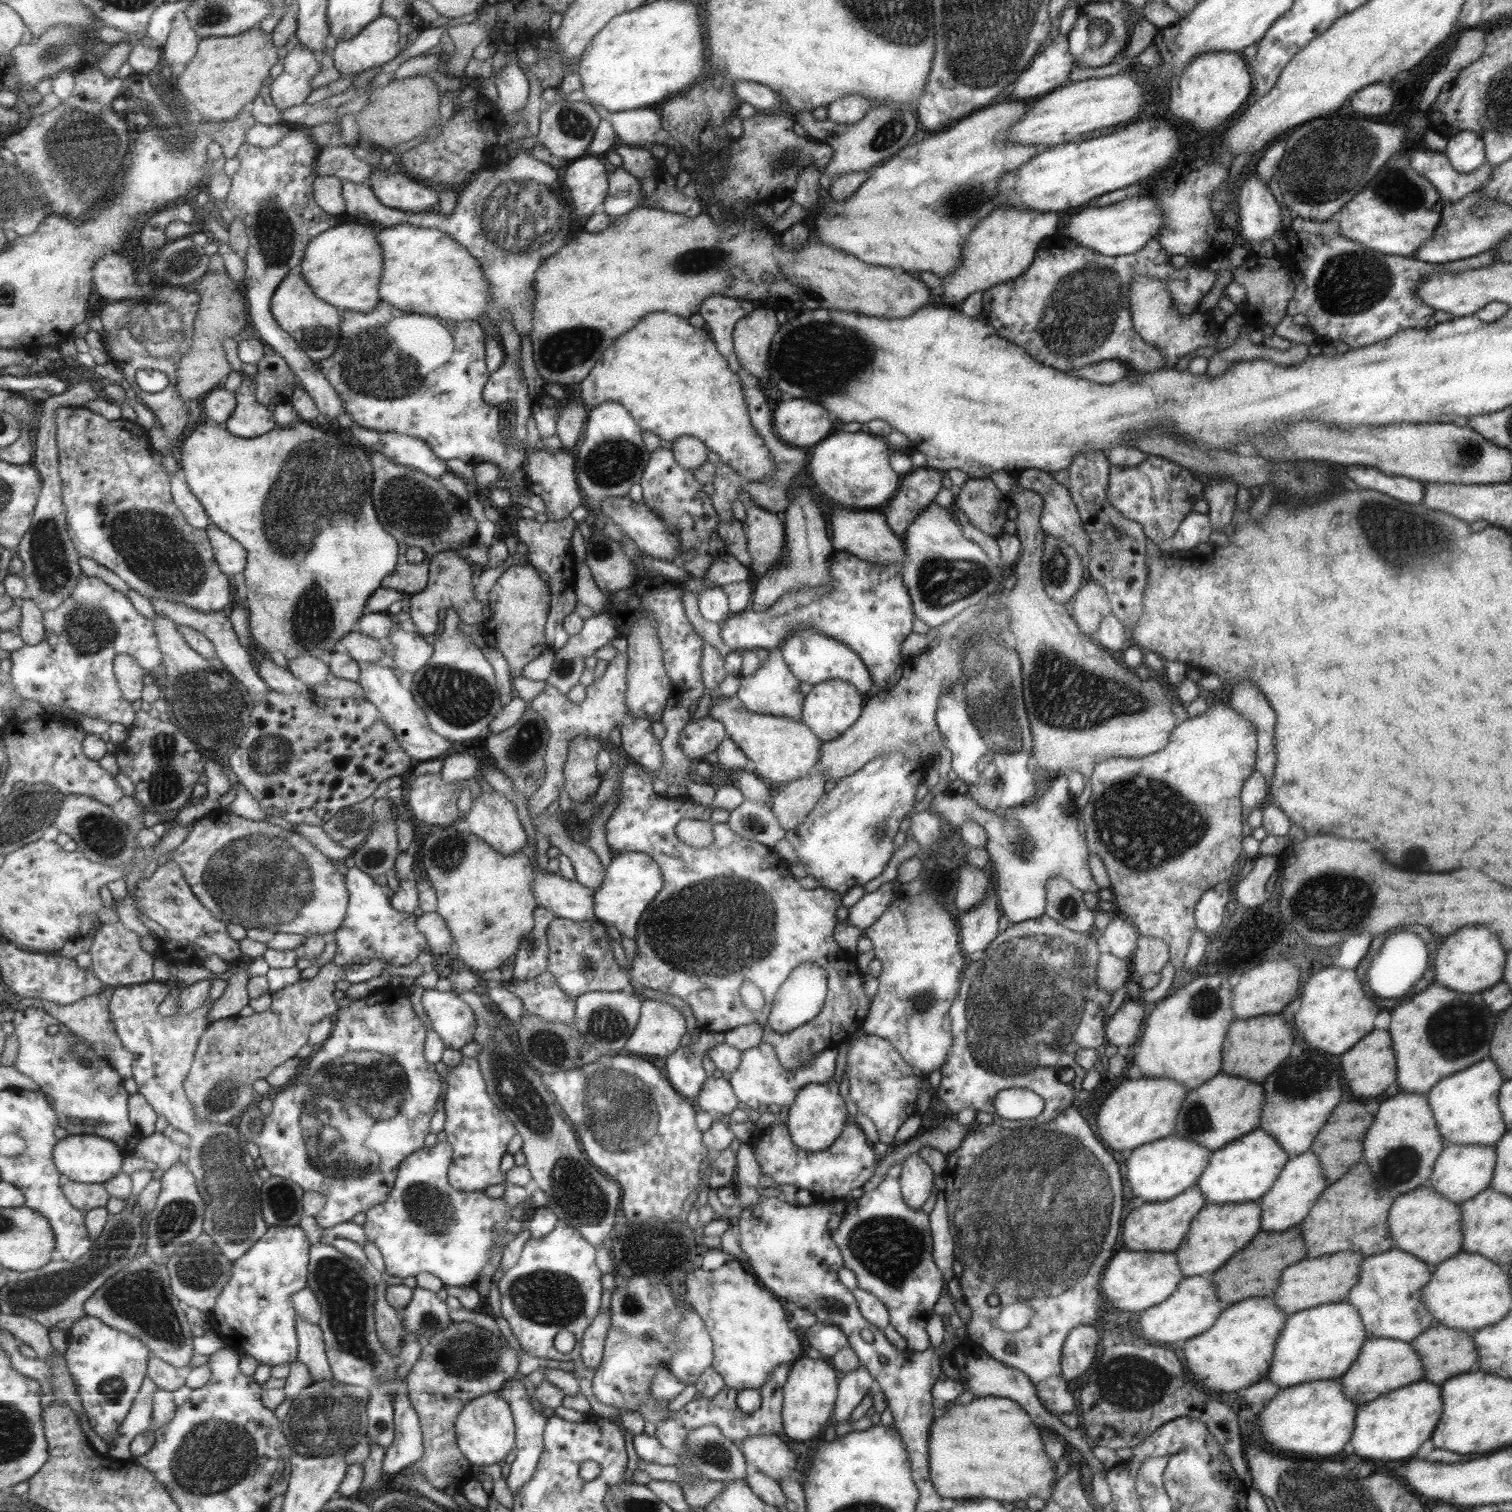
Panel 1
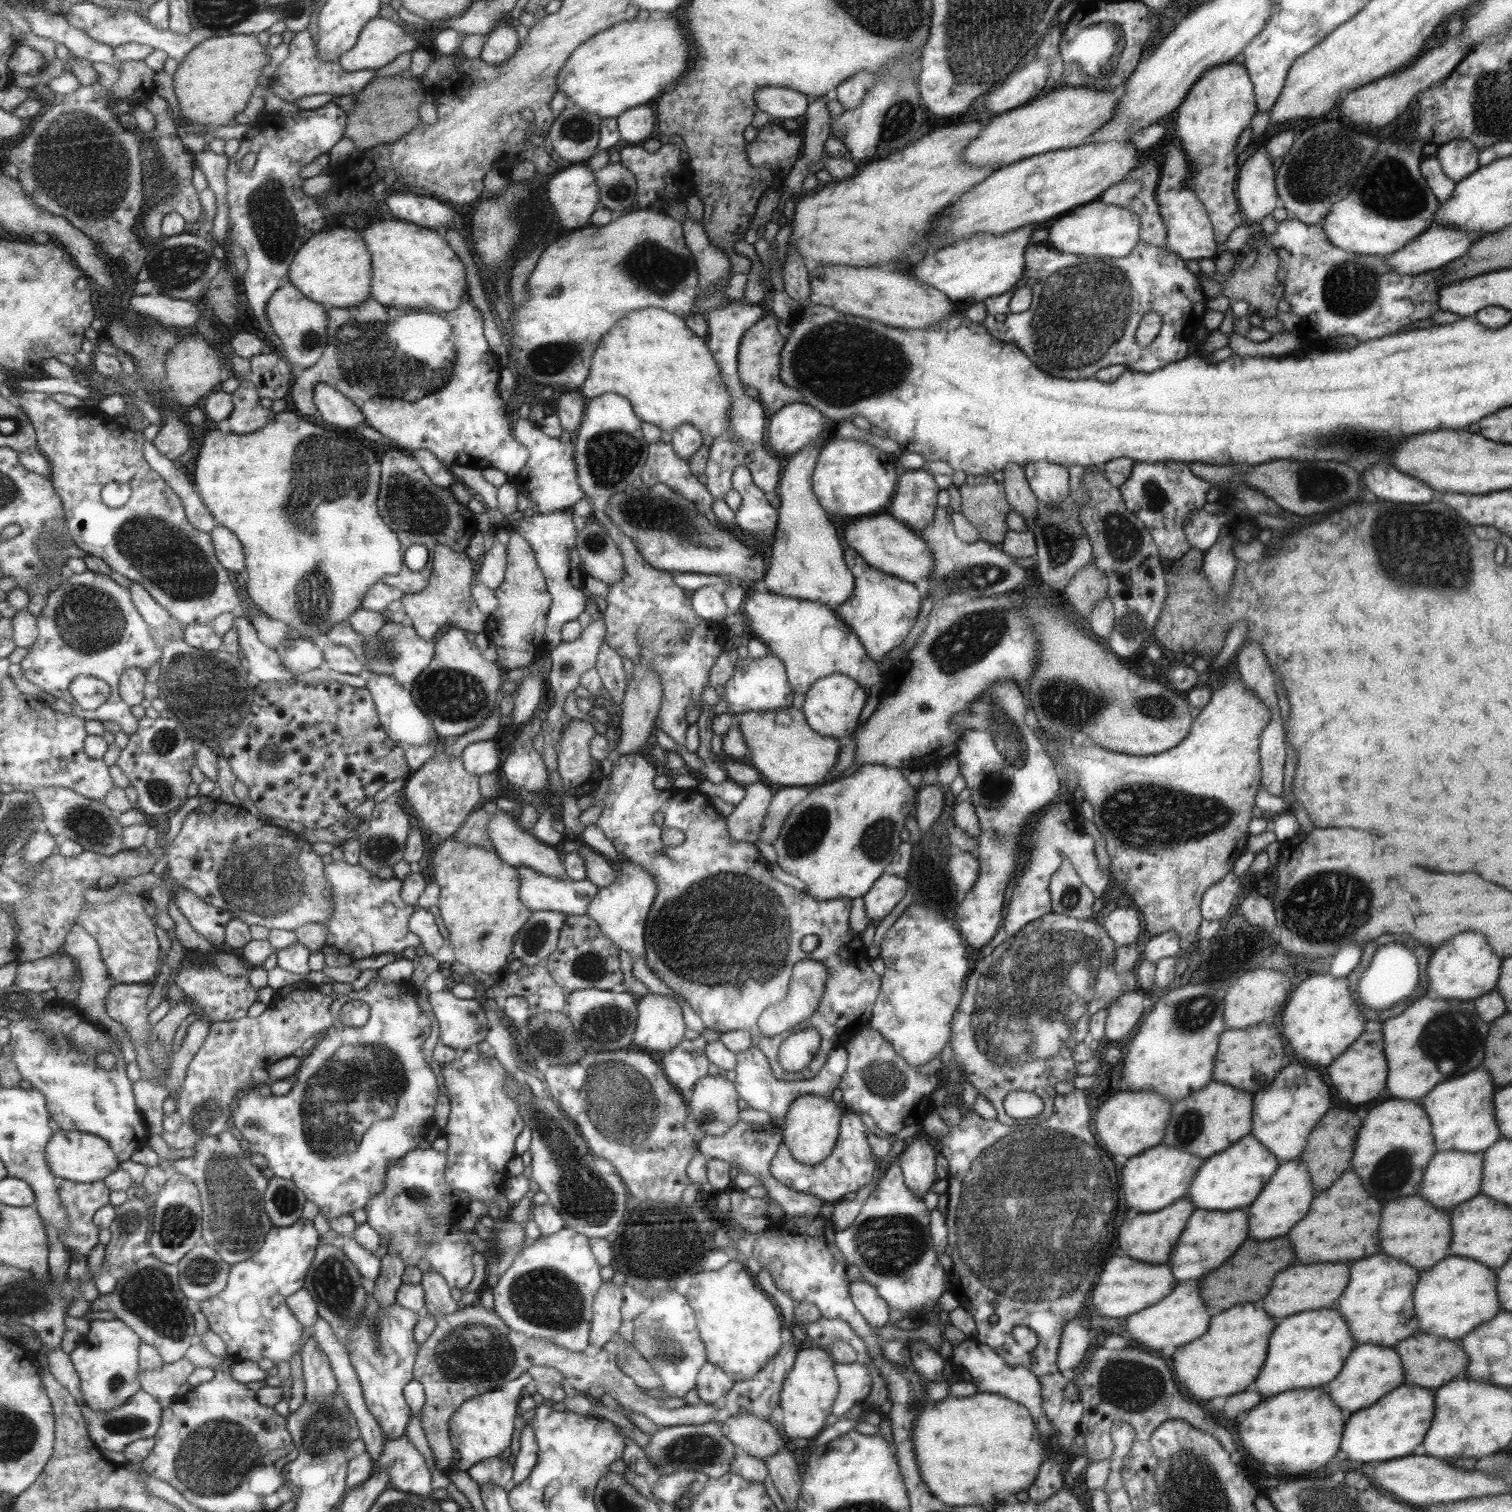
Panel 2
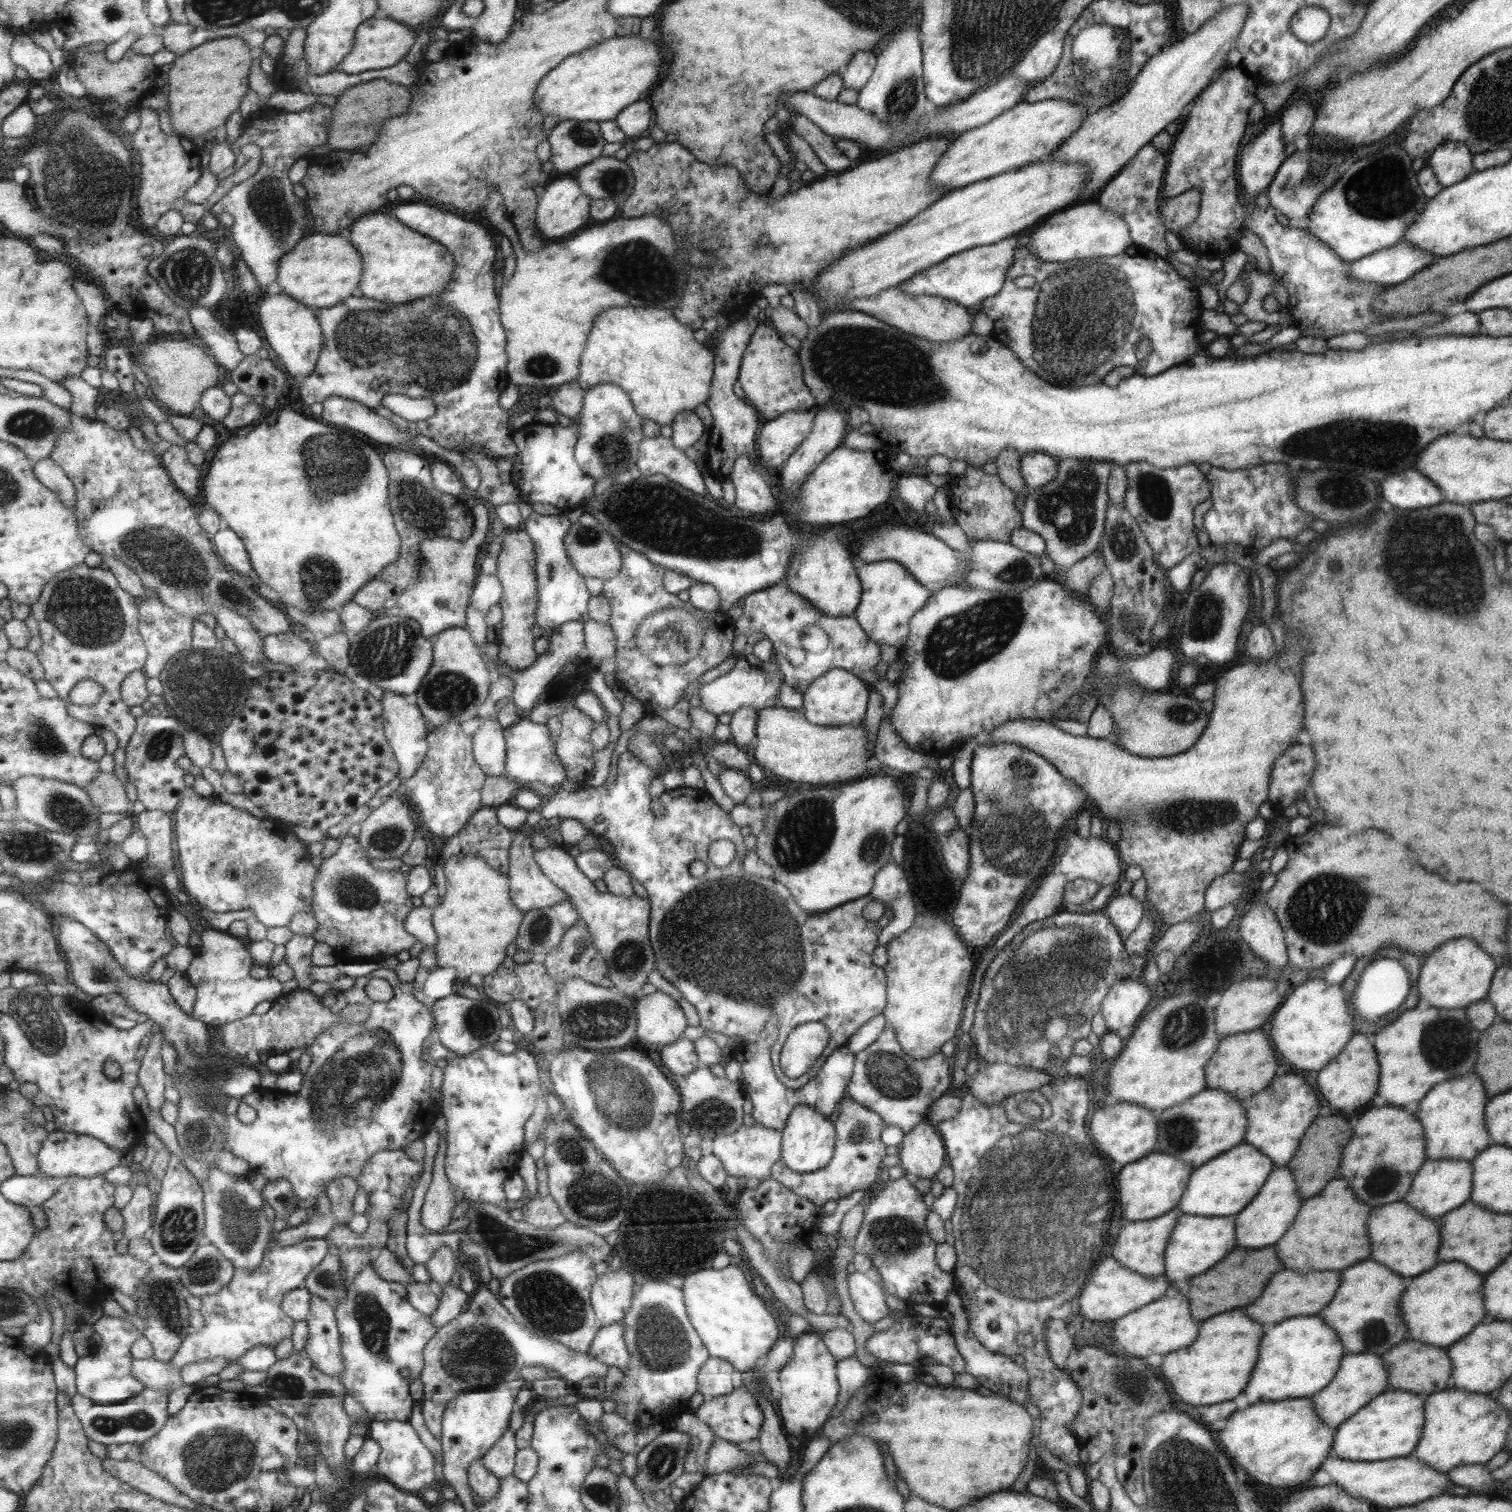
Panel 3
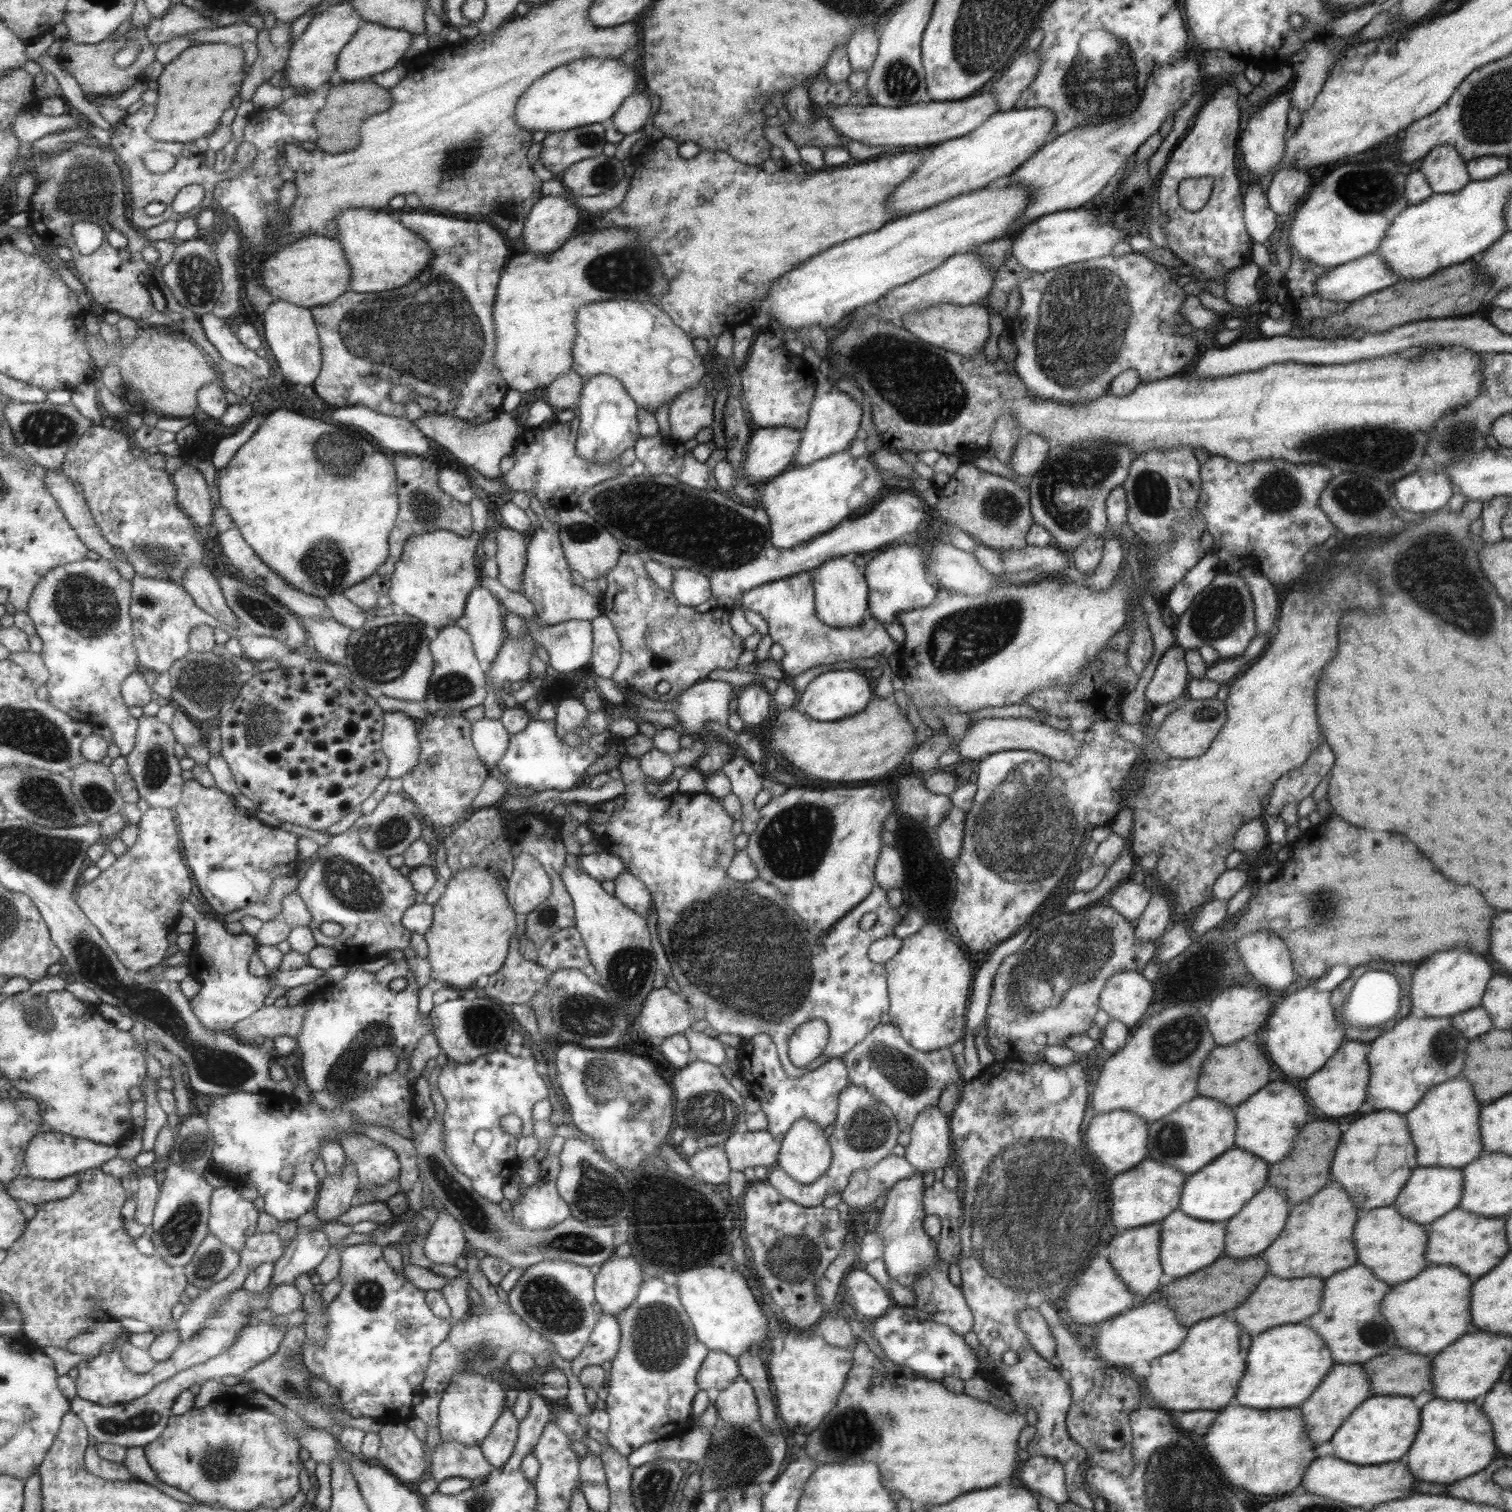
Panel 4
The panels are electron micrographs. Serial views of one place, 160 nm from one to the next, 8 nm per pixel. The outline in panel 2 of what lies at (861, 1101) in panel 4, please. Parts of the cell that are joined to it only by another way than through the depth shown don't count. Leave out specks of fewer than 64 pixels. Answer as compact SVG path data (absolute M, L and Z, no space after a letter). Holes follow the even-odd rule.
M853 1112L851 1114L841 1114L839 1133L831 1154L814 1165L797 1162L791 1156L784 1142L781 1141L770 1160L771 1176L783 1186L787 1186L797 1193L811 1194L812 1197L819 1198L826 1204L839 1202L848 1194L854 1195L865 1184L875 1179L873 1168L875 1168L876 1156L872 1153L866 1141L867 1128L860 1117Z

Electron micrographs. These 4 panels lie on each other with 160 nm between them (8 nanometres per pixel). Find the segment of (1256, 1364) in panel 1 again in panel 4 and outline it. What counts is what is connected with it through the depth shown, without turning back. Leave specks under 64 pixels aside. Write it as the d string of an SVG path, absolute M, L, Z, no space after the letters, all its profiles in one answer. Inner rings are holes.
M1213 1316L1201 1322L1195 1322L1189 1330L1187 1336L1183 1340L1183 1344L1173 1350L1171 1354L1163 1354L1159 1358L1155 1358L1149 1368L1149 1376L1145 1377L1145 1390L1147 1394L1161 1406L1167 1410L1217 1410L1223 1408L1229 1402L1229 1398L1233 1398L1235 1386L1245 1370L1245 1356L1249 1350L1249 1334L1233 1320L1225 1318L1225 1316Z

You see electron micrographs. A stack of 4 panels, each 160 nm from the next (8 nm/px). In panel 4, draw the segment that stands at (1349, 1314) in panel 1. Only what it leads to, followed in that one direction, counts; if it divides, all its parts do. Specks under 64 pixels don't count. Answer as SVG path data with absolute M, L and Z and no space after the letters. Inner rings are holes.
M1305 1322L1269 1328L1251 1340L1247 1368L1234 1397L1239 1405L1259 1410L1299 1407L1319 1386L1334 1363L1324 1340L1315 1331L1311 1332Z

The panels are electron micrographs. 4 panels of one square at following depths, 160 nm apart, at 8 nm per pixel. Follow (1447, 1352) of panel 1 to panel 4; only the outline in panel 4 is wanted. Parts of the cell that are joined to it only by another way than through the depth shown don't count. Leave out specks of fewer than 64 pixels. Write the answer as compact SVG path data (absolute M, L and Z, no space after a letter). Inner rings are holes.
M1391 1348L1385 1356L1365 1362L1364 1369L1375 1395L1417 1396L1431 1392L1431 1360L1423 1354Z

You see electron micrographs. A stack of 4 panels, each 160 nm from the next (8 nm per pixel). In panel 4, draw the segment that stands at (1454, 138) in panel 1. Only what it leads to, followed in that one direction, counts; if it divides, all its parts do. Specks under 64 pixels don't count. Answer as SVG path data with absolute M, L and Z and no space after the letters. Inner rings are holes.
M1439 145L1433 147L1432 150L1423 157L1418 171L1423 174L1433 193L1452 193L1461 190L1461 188L1470 181L1465 164L1466 162L1462 160L1453 146Z

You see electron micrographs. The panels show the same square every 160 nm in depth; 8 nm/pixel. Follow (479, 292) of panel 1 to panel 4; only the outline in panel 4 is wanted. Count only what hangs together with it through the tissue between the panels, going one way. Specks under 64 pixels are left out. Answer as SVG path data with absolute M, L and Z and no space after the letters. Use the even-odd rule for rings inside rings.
M351 208L339 215L338 224L341 226L341 236L343 236L343 246L347 250L347 258L353 268L353 282L351 290L355 292L383 292L383 290L393 290L399 286L409 284L419 272L423 272L431 260L433 260L433 250L417 238L413 232L403 228L397 220L397 216L389 216L385 212L369 208Z

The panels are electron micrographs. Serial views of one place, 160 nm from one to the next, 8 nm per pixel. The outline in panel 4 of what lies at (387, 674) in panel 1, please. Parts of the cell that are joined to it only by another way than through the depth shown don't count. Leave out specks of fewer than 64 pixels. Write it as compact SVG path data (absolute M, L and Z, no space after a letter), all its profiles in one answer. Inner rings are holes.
M393 710L385 713L383 754L389 759L386 776L402 777L418 763L419 739L415 722L407 714Z

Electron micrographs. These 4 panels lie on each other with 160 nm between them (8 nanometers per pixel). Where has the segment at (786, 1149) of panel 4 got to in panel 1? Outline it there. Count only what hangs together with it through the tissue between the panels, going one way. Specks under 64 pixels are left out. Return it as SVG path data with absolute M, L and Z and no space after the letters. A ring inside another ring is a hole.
M831 1080L827 1084L809 1084L799 1089L791 1106L788 1106L785 1126L791 1142L798 1149L817 1152L825 1150L841 1134L850 1121L844 1100L839 1096L838 1084Z

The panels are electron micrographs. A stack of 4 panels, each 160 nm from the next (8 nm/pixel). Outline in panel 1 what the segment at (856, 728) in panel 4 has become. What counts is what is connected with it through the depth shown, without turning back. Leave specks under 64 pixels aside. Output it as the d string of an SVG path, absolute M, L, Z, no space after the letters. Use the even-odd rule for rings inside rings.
M719 696L714 700L708 716L721 722L726 736L745 754L749 763L756 769L757 776L767 782L787 783L790 780L809 774L813 770L822 740L817 738L805 724L793 719L750 712L741 706L736 696Z

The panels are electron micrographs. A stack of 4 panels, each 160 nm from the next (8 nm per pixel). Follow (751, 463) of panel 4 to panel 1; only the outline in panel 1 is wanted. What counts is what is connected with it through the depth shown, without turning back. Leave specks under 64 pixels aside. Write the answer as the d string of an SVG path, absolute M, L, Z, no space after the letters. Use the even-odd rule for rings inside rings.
M801 398L779 402L772 412L776 435L793 446L813 446L822 441L831 430L829 418L831 415L820 404Z

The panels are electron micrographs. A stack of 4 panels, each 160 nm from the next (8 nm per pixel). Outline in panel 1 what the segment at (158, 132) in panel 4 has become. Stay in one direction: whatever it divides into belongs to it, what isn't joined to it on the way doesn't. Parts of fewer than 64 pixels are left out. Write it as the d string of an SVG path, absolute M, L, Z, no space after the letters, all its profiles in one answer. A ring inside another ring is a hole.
M255 26L237 36L207 37L202 39L197 56L175 75L174 83L182 98L191 100L203 114L201 118L211 122L233 121L260 96L263 86L270 80L271 68L279 62L279 47L275 46L272 33Z

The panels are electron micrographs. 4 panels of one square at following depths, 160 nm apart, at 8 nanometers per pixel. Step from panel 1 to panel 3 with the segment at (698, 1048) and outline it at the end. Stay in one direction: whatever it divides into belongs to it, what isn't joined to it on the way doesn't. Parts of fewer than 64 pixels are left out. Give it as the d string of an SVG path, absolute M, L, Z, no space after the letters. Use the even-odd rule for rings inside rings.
M681 1036L675 1039L669 1045L663 1046L661 1050L661 1068L665 1068L665 1072L673 1076L673 1080L678 1081L683 1077L687 1077L697 1066L701 1065L694 1050L694 1042Z

